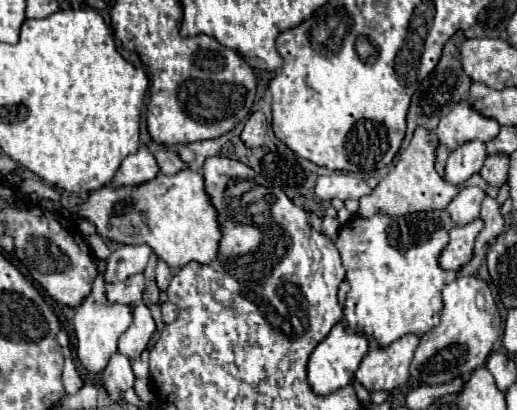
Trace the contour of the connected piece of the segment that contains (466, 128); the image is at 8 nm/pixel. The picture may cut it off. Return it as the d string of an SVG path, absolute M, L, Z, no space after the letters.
M458 102L446 116L440 118L438 128L434 130L436 138L454 150L458 144L468 140L492 140L500 130L500 124L494 118L482 116L468 102Z

